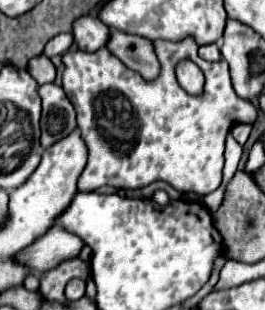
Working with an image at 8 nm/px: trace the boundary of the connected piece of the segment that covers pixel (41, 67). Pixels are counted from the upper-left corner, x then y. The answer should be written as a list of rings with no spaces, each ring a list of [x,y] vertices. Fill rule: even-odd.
[[[39,55],[39,57],[33,57],[29,61],[29,69],[31,77],[43,85],[43,83],[53,83],[55,81],[55,65],[51,63],[51,59],[47,55]]]

